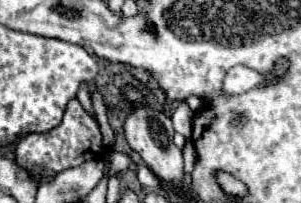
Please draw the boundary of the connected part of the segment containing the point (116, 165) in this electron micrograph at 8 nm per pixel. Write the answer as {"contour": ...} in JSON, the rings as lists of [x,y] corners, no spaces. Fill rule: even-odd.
{"contour":[[[112,153],[112,161],[110,161],[110,173],[112,173],[112,175],[116,175],[116,173],[124,171],[126,167],[130,167],[130,163],[132,163],[130,155],[126,155],[126,153]]]}

